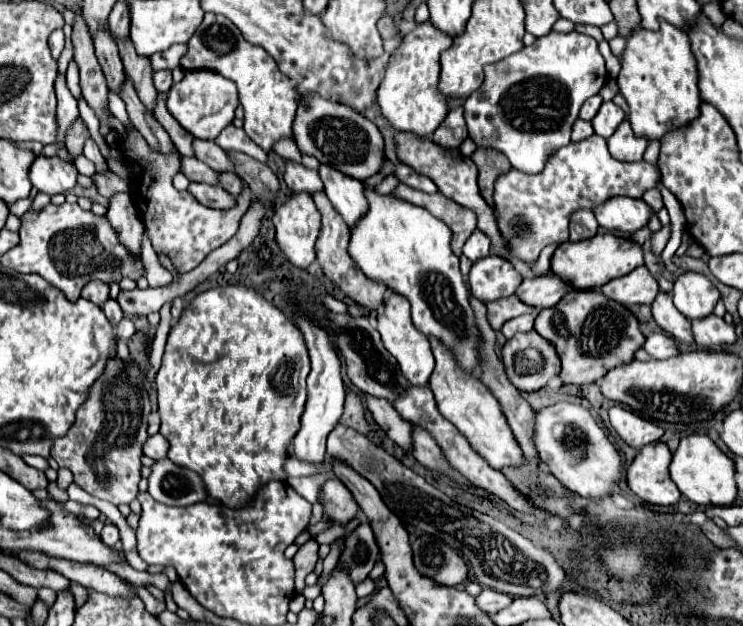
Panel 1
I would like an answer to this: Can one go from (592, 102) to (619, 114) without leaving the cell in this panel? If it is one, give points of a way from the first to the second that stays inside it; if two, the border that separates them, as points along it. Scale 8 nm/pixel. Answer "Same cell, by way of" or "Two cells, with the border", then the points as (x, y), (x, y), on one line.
Two cells, with the border (591, 122), (593, 120), (593, 117), (595, 117), (595, 115), (597, 115), (597, 113), (599, 112), (599, 109), (601, 108), (601, 105), (604, 102)

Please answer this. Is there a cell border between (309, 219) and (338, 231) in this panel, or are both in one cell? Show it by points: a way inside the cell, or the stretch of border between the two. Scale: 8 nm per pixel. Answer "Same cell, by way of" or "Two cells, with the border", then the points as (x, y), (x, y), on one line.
Two cells, with the border (312, 196), (315, 205), (317, 206), (317, 209), (319, 210), (319, 213), (322, 217), (321, 234), (319, 239), (317, 239), (315, 245), (316, 263)

